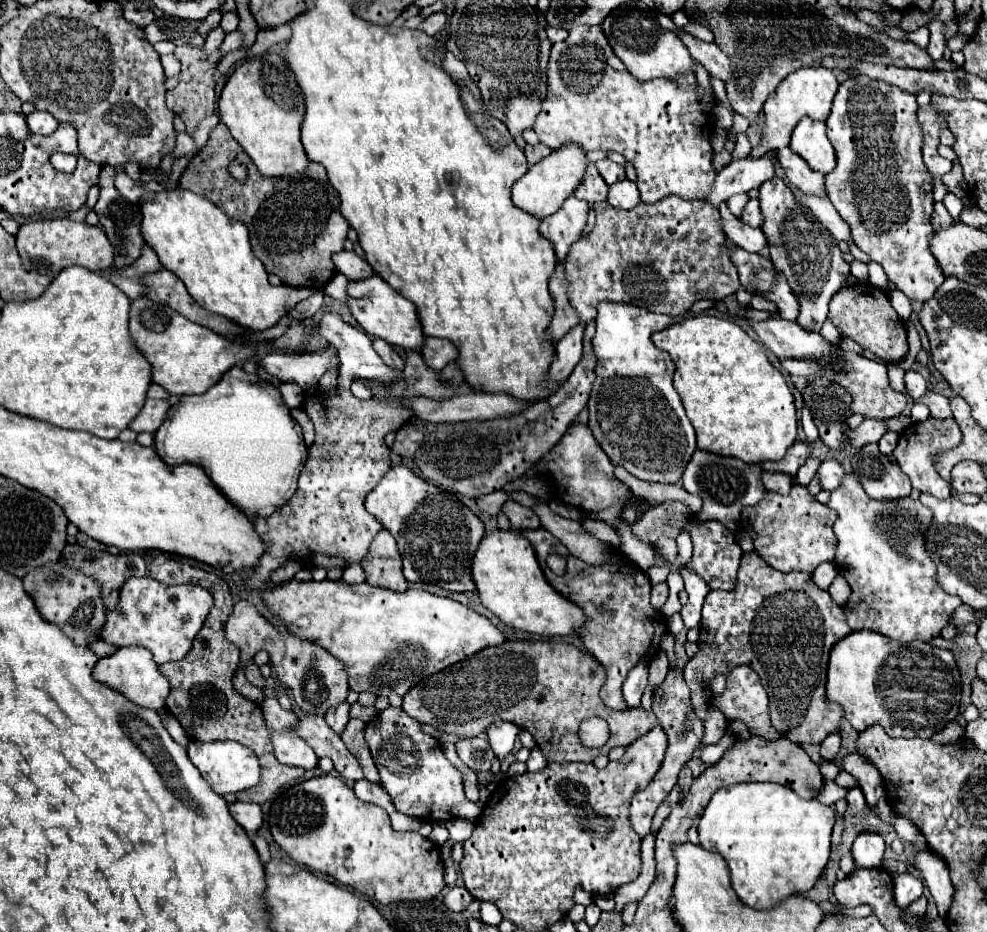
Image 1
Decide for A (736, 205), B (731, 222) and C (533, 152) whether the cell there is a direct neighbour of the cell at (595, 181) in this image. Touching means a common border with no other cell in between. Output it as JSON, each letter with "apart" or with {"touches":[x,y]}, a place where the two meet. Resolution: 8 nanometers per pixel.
{"A":"apart","B":"apart","C":"apart"}

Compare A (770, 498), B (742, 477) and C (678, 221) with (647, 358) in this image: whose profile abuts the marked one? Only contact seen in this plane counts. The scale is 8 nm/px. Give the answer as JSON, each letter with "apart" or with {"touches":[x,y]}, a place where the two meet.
{"A":"apart","B":{"touches":[687,463]},"C":{"touches":[633,304]}}

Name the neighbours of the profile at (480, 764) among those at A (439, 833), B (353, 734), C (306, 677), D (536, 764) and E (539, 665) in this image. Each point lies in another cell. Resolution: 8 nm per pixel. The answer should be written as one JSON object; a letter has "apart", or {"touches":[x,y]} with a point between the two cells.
{"A":"apart","B":"apart","C":"apart","D":"apart","E":{"touches":[472,736]}}

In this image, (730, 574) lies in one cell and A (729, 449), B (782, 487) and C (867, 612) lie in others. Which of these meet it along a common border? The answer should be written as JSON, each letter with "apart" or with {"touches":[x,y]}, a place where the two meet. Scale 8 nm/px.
{"A":"apart","B":"apart","C":"apart"}

